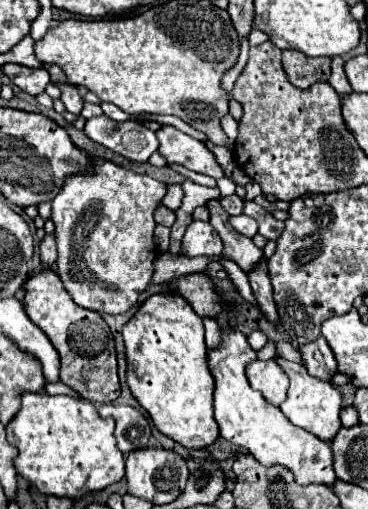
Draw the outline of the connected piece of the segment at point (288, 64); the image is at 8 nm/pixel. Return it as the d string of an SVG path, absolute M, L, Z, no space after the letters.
M296 50L282 52L282 66L288 74L288 80L298 88L308 88L320 80L330 78L330 58L310 58Z

